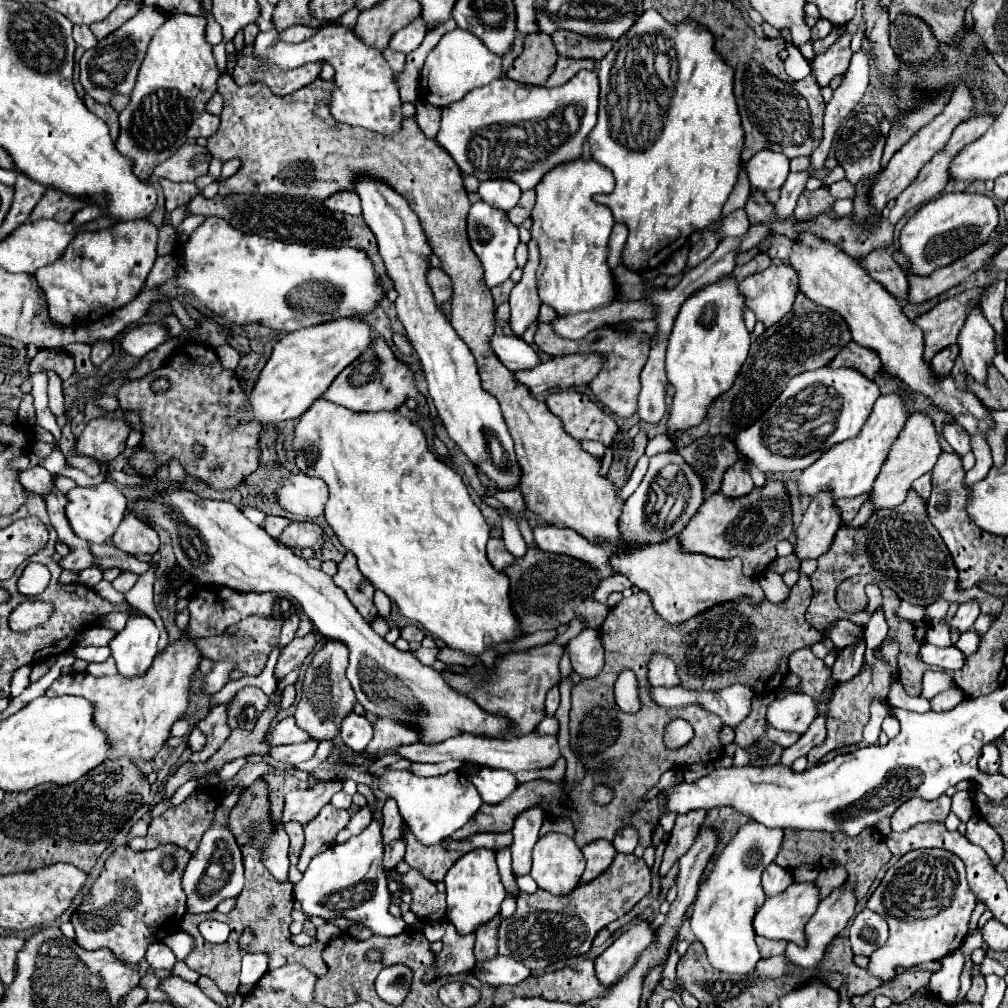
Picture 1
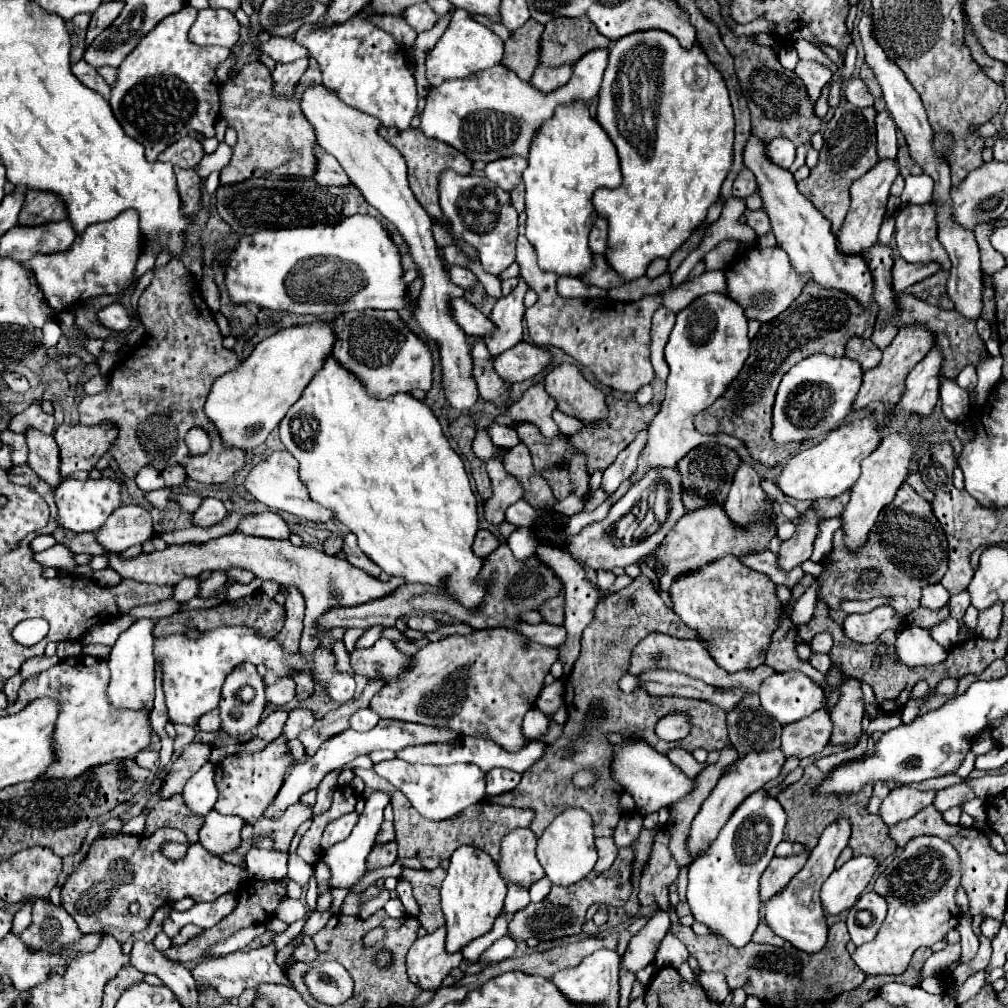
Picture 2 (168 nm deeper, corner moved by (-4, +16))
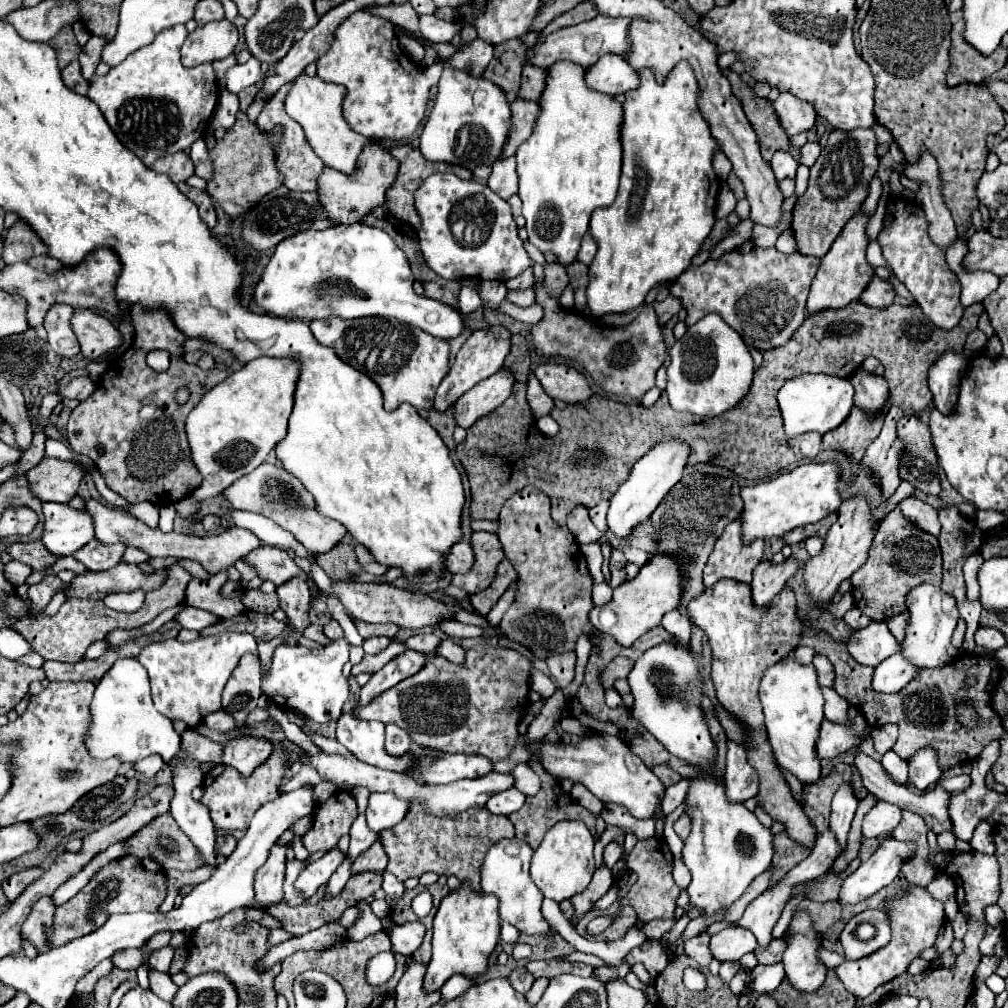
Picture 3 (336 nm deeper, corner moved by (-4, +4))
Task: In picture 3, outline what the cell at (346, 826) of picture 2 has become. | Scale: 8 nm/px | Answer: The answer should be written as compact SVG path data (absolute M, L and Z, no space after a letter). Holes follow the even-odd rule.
M335 846L331 850L327 850L319 860L315 860L313 864L309 864L297 878L295 886L303 892L303 896L313 896L317 892L317 888L321 888L329 876L337 870L337 866L345 860L345 854Z

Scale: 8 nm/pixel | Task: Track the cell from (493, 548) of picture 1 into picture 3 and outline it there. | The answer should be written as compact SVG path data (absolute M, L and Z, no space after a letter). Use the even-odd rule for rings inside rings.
M461 540L459 544L455 544L447 556L447 566L449 566L449 572L453 574L465 574L473 568L475 564L475 554L473 554L473 548L469 544L469 540Z

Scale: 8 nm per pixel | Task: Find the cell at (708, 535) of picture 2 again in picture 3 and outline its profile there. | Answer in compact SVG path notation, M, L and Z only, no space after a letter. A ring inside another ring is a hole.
M665 552L651 554L649 562L639 570L639 574L633 580L623 582L621 586L613 590L611 602L603 606L595 606L591 610L589 614L591 622L595 624L597 630L611 634L621 646L631 646L641 634L659 626L665 612L679 608L681 604L681 572L679 570L681 570L681 564L677 564L673 556L665 556ZM607 614L613 614L613 626L603 624L603 618Z

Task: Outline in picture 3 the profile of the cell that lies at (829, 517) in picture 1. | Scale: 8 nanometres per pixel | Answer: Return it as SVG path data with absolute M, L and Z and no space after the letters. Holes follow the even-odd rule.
M787 558L781 564L771 560L763 560L753 572L753 600L757 606L767 606L775 594L789 582L789 578L801 568L801 562L795 558Z

